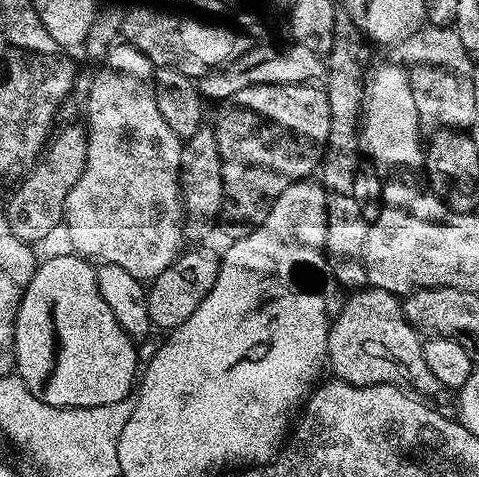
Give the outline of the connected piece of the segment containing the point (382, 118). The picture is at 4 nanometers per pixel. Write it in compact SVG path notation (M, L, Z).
M403 64L371 66L364 82L358 136L367 160L385 174L408 173L423 166L425 150L422 141L420 145L420 116L414 104L414 91L410 91L408 71Z

